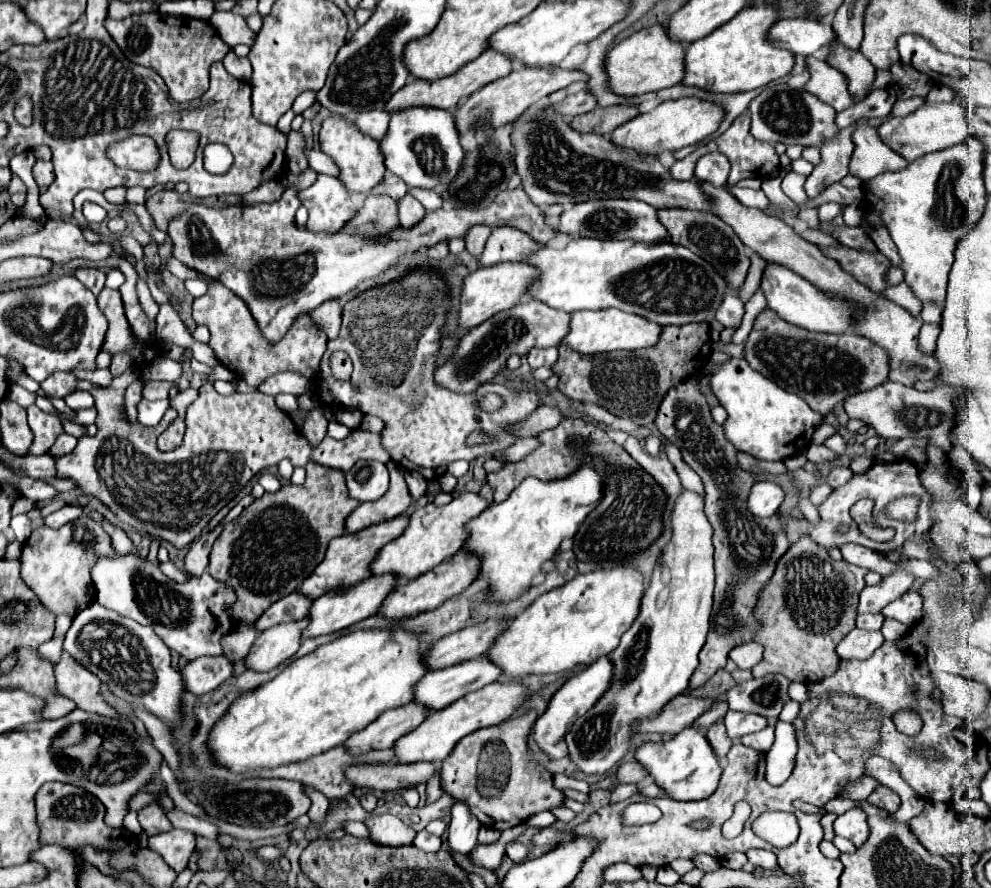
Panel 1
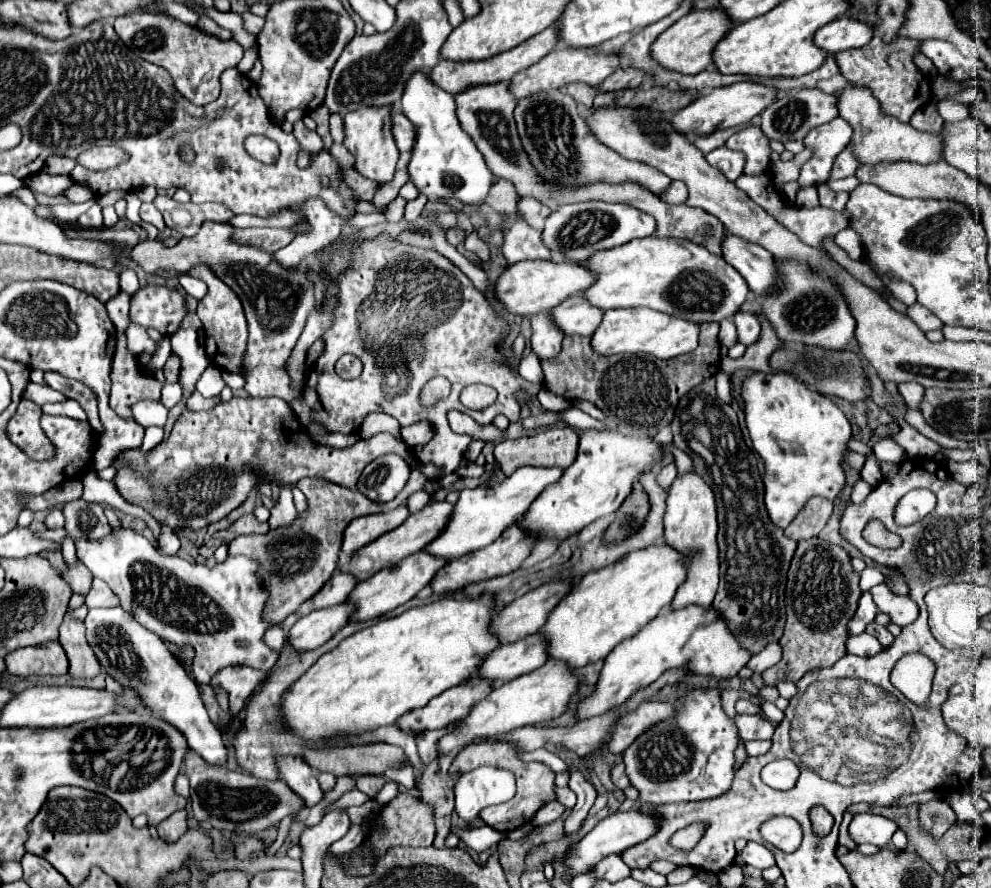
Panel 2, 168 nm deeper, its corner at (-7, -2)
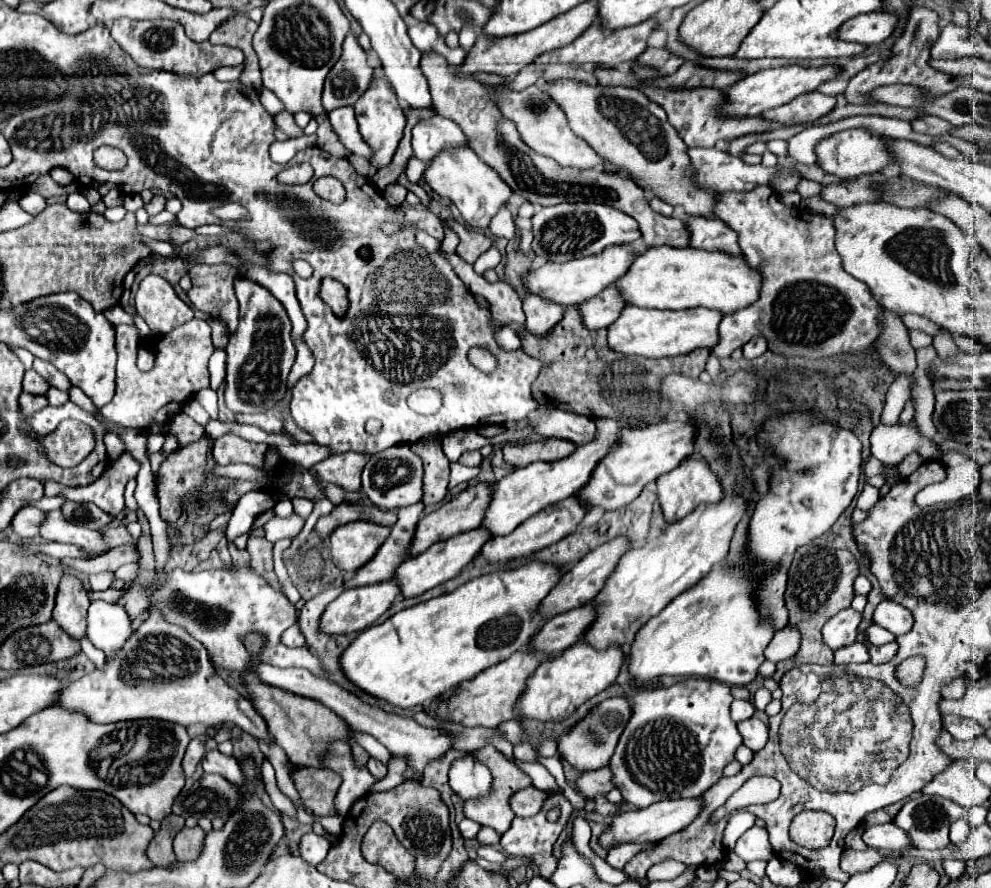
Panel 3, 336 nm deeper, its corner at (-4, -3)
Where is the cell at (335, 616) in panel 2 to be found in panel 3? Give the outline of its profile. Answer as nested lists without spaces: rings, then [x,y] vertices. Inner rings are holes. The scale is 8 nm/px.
[[[386,580],[378,582],[372,586],[358,586],[358,588],[346,588],[332,604],[326,606],[322,620],[320,620],[320,630],[326,634],[350,634],[350,632],[360,632],[368,626],[372,626],[390,606],[392,602],[400,596],[400,584],[396,580]]]

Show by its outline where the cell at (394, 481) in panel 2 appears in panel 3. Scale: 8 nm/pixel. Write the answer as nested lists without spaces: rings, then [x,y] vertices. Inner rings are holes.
[[[400,444],[382,450],[368,460],[368,464],[362,470],[362,492],[374,506],[382,510],[396,510],[418,504],[422,500],[422,486],[424,486],[422,478],[424,478],[422,458],[414,454],[408,444]]]

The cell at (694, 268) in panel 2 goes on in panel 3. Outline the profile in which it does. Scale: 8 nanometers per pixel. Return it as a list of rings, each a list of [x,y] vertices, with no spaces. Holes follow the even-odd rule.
[[[658,246],[640,254],[628,274],[616,282],[624,300],[632,306],[684,310],[684,308],[712,308],[722,314],[732,314],[750,306],[760,296],[762,274],[748,266],[744,256],[728,256],[720,250],[708,252],[700,248],[672,248]]]

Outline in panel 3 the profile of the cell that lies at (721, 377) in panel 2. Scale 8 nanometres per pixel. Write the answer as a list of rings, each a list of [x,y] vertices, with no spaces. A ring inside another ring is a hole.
[[[628,306],[622,310],[622,316],[608,328],[608,344],[612,350],[622,354],[634,354],[644,358],[670,358],[688,354],[696,348],[708,348],[710,355],[706,364],[706,371],[716,377],[721,366],[718,358],[712,354],[714,346],[718,344],[718,324],[724,314],[708,308],[690,308],[690,310],[652,310],[652,308],[638,308]]]

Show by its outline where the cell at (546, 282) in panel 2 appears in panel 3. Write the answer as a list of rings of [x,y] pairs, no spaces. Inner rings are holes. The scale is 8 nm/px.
[[[620,244],[620,246],[608,246],[604,252],[594,254],[594,256],[586,256],[580,260],[570,260],[564,264],[554,264],[548,262],[538,270],[532,270],[530,274],[526,274],[522,278],[524,288],[540,294],[548,300],[554,300],[562,306],[570,306],[570,304],[580,304],[586,302],[588,298],[594,298],[596,294],[600,294],[606,286],[614,284],[618,278],[622,278],[628,268],[632,266],[632,262],[636,260],[636,254],[640,254],[640,250],[636,250],[632,244]]]

